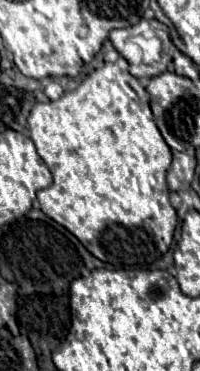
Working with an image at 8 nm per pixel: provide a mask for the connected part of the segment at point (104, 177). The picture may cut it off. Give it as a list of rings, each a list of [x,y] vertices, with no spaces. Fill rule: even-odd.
[[[109,39],[105,41],[95,57],[94,62],[84,65],[80,78],[62,77],[52,79],[44,92],[48,97],[48,101],[56,102],[46,102],[46,104],[36,102],[32,106],[32,110],[30,110],[30,116],[28,116],[30,138],[36,144],[36,150],[38,150],[40,158],[46,162],[46,166],[50,168],[50,172],[54,176],[52,186],[48,186],[46,190],[38,190],[38,202],[40,202],[40,208],[42,208],[42,212],[46,216],[50,216],[54,222],[58,222],[68,232],[72,232],[86,246],[86,250],[90,254],[94,254],[98,260],[108,262],[114,268],[124,268],[124,266],[148,268],[154,260],[158,260],[168,250],[168,246],[172,244],[174,228],[176,228],[176,210],[170,206],[170,200],[168,200],[168,184],[166,184],[166,170],[168,170],[168,166],[172,162],[172,152],[170,152],[168,144],[164,142],[160,130],[154,124],[146,89],[140,84],[137,78],[128,72],[127,61],[120,56]]]

